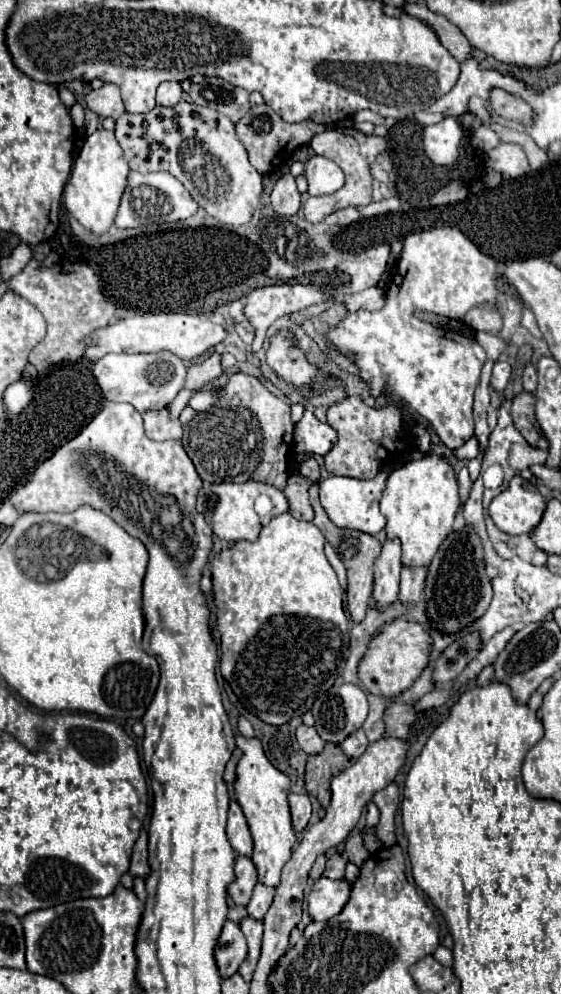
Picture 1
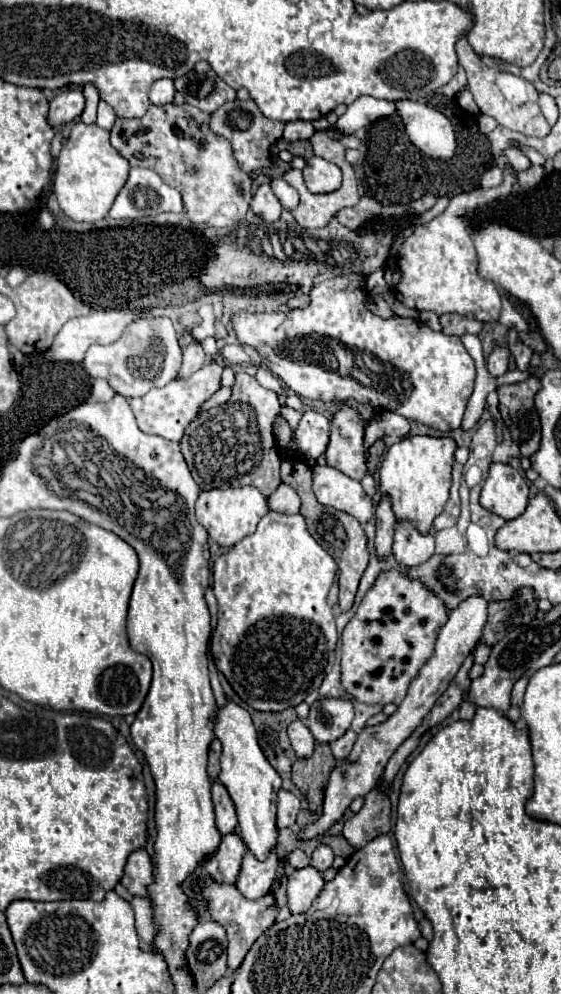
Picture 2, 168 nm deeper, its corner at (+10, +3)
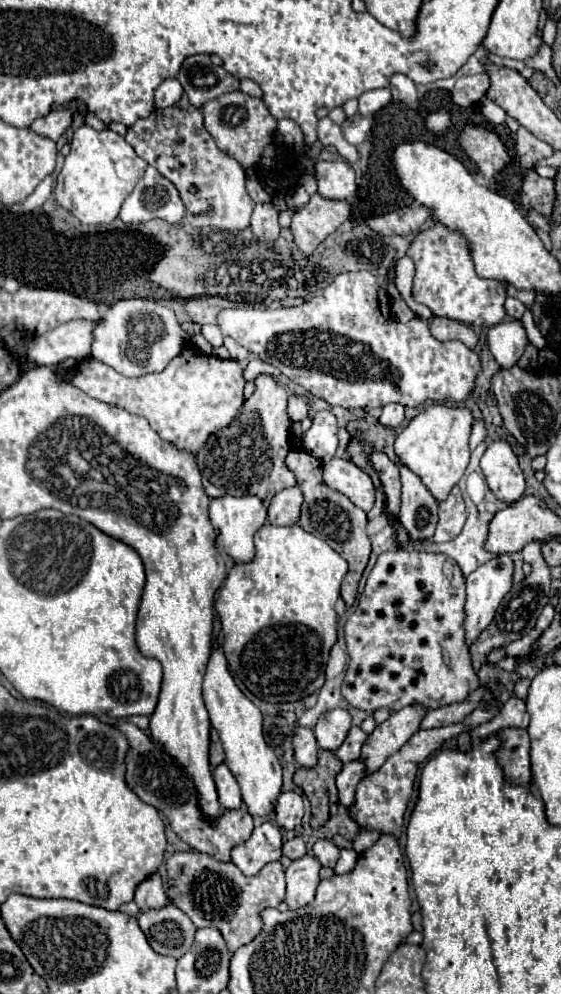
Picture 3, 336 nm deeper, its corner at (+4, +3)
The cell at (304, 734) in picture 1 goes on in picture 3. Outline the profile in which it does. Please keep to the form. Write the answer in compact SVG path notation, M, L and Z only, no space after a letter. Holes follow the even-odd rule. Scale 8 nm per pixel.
M299 726L293 734L293 748L295 748L295 762L299 766L305 766L305 768L311 768L317 764L317 752L319 752L319 746L317 746L317 740L315 740L315 734L311 728L305 728L305 726Z

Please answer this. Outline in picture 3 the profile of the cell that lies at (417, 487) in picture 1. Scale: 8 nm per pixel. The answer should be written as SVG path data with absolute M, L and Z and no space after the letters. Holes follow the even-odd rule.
M441 404L429 406L425 412L415 416L409 426L395 440L395 462L403 462L421 482L431 490L437 502L443 502L451 488L461 480L469 464L469 434L471 434L469 410L453 410Z

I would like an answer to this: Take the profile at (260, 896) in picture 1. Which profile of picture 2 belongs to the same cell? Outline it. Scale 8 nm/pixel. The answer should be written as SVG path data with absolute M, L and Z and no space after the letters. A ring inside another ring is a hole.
M275 846L269 850L267 860L257 860L249 850L243 856L241 862L241 872L237 878L237 888L247 896L247 898L261 898L261 894L267 894L277 878L277 850Z

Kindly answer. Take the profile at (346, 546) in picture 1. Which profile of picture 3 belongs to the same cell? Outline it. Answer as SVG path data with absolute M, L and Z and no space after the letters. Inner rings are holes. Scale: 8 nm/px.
M299 450L299 452L289 452L287 456L287 466L289 470L295 474L297 478L297 486L301 488L305 502L303 502L303 510L301 510L301 518L299 518L299 526L311 534L315 534L317 538L323 538L341 558L347 560L349 564L349 572L343 578L341 584L341 598L345 600L347 608L355 602L357 596L357 586L359 580L363 576L363 570L367 566L369 554L371 554L371 540L365 532L365 524L367 524L367 516L361 508L357 508L347 496L333 492L325 486L323 478L321 478L321 462L315 460L313 456L309 456L307 452Z

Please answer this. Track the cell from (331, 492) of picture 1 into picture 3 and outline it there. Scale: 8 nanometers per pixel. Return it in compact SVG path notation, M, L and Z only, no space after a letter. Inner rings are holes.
M331 458L323 466L323 482L335 490L345 494L355 506L369 512L375 502L375 488L365 470L355 466L345 458Z

